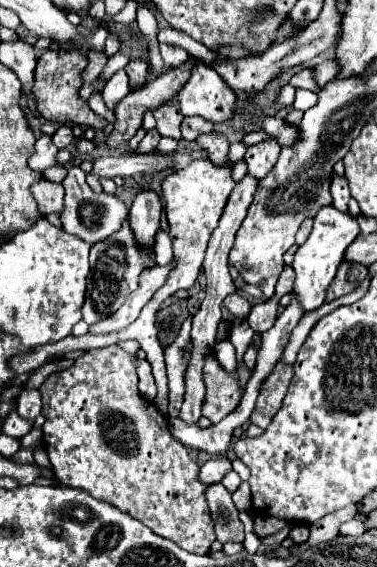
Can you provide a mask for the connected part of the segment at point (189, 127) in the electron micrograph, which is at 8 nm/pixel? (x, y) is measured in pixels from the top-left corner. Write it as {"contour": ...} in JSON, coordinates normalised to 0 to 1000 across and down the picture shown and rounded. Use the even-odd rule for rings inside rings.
{"contour":[[[491,206],[480,217],[480,235],[485,235],[485,245],[496,249],[517,249],[523,242],[565,231],[570,224],[554,213],[538,213],[538,206]]]}

